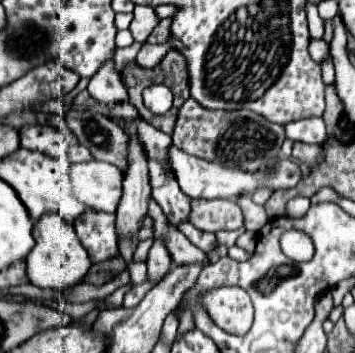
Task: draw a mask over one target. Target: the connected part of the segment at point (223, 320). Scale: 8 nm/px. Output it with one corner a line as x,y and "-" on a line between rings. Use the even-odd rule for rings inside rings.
220,286
202,292
198,304
208,312
212,322
228,334
244,336
252,326
252,302
246,290
238,286

